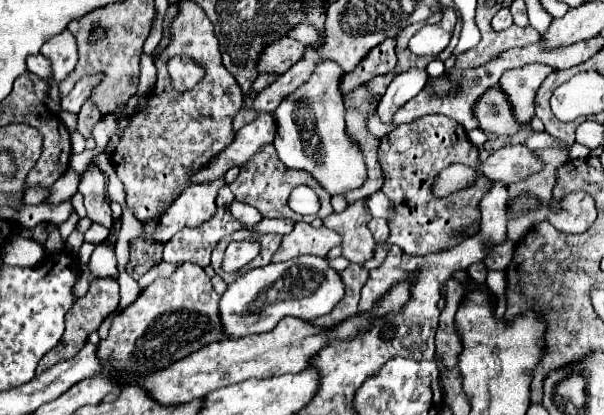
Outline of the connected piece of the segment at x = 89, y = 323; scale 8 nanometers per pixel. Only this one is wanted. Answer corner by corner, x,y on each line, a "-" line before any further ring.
89,288
89,292
73,304
65,316
65,324
67,326
61,342
49,354
45,354
45,358
41,358
37,374
57,362
73,358
87,342
87,336
101,326
101,322
95,322
95,288

